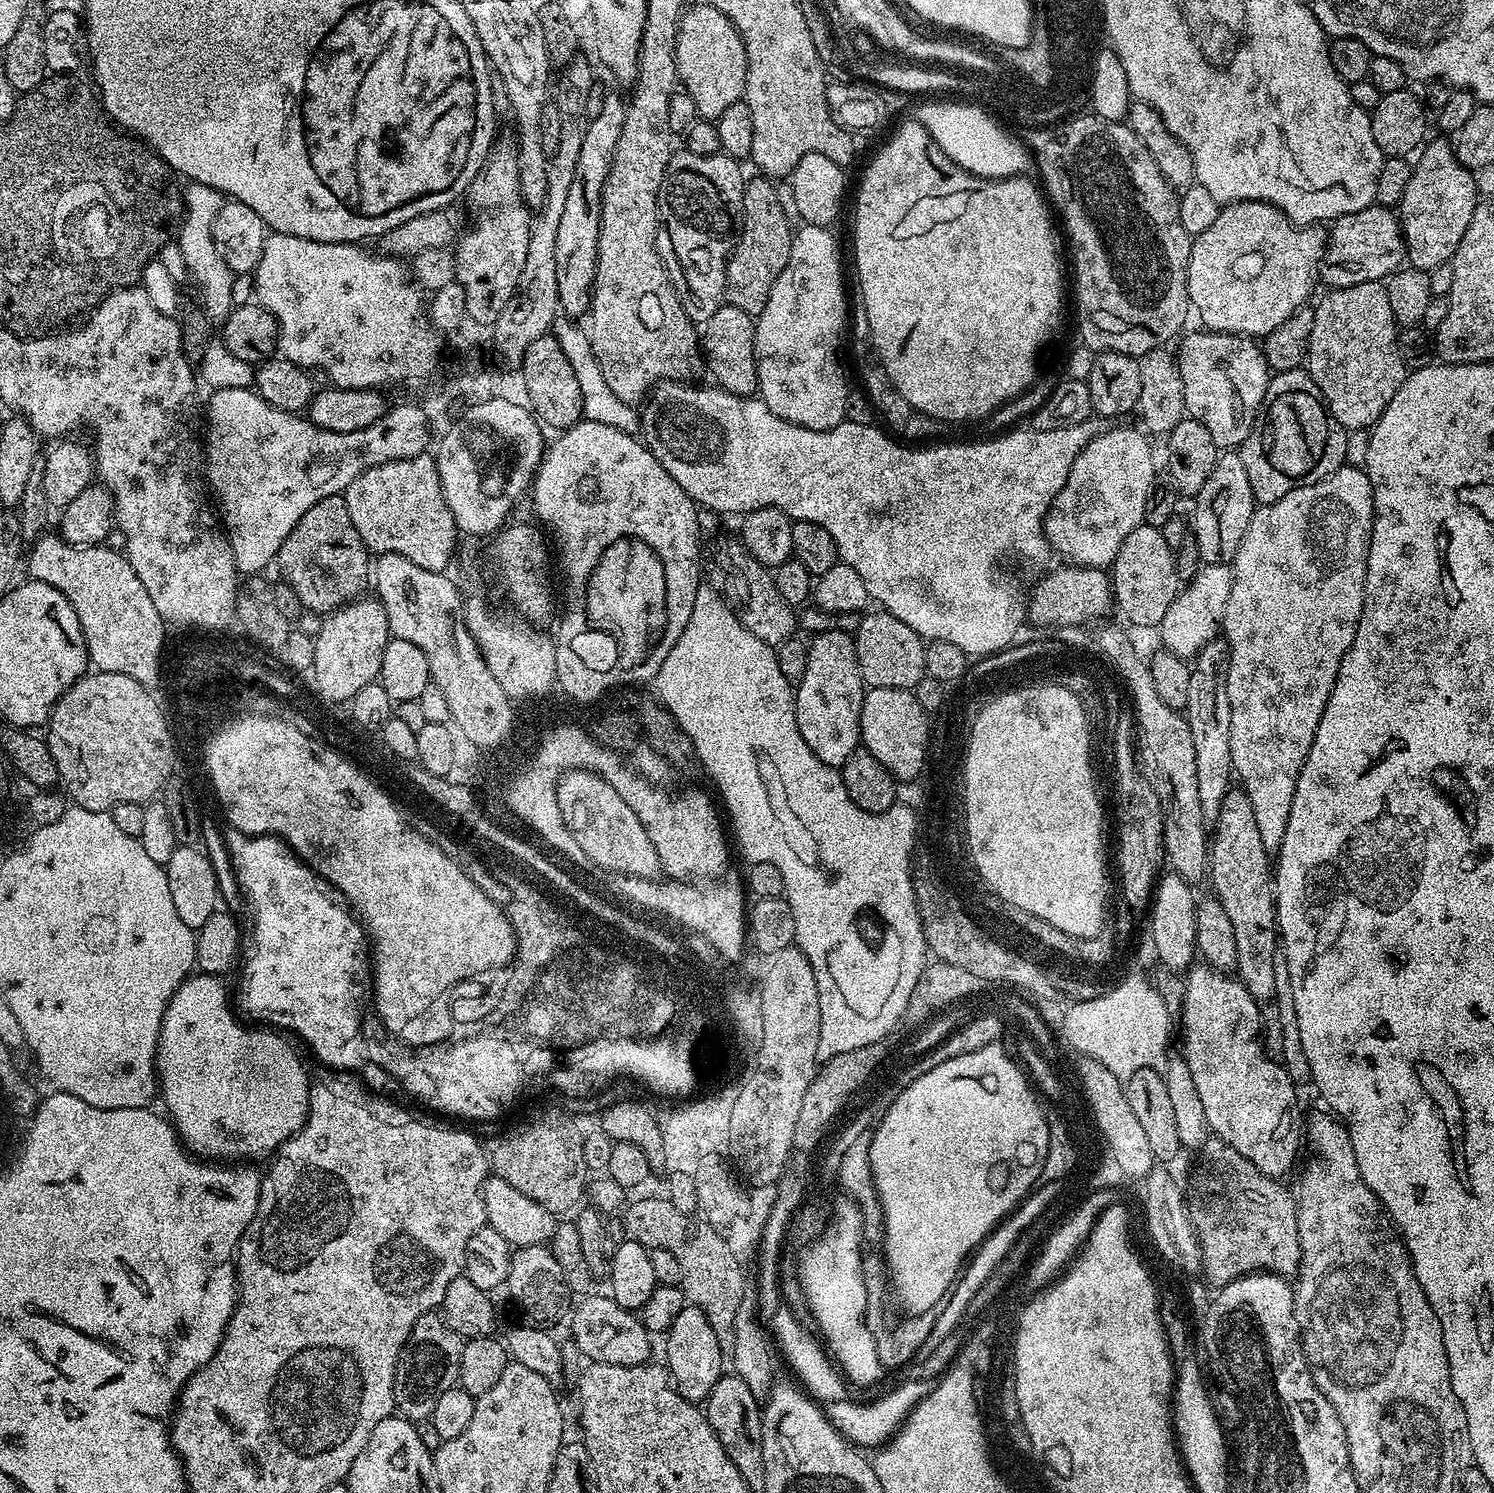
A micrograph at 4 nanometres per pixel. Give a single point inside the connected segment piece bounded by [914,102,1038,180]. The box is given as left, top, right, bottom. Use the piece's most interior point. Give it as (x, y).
(969, 137)

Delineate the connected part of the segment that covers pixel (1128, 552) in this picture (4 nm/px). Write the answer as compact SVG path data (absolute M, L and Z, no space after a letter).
M1143 523L1127 536L1110 566L1110 583L1113 601L1122 606L1135 625L1159 629L1166 610L1182 589L1175 551L1166 546L1159 528Z

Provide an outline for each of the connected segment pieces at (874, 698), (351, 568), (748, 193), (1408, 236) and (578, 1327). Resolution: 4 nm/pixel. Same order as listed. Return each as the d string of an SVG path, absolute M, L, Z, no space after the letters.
M868 688L860 715L860 743L870 750L870 754L876 753L888 767L900 773L900 778L912 776L920 768L921 756L924 755L924 723L927 720L928 716L918 702L915 691Z
M343 495L322 498L311 506L306 514L297 522L297 526L281 544L278 555L283 583L290 585L298 594L301 606L309 612L331 614L359 600L365 595L364 587L370 584L370 553L364 547L358 530L354 530L354 522L350 522L350 510L346 510Z
M768 178L759 179L749 179L744 185L744 222L732 255L728 257L726 289L727 303L754 318L766 310L770 290L774 290L774 282L778 282L778 274L782 274L790 258L794 235L794 224L788 221L789 209L777 194L776 184Z
M1430 140L1419 153L1420 161L1415 161L1406 194L1402 194L1398 205L1407 263L1426 273L1451 261L1478 203L1473 169L1464 168L1462 162L1458 162L1456 149L1449 141L1447 144L1444 140Z
M588 1294L572 1316L571 1343L575 1344L585 1361L597 1364L621 1364L633 1368L649 1363L653 1337L646 1330L635 1311L618 1306L611 1295Z

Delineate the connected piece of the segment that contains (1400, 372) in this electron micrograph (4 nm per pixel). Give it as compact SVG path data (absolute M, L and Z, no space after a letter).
M1381 281L1358 282L1358 286L1333 288L1325 291L1320 304L1315 305L1314 331L1310 334L1306 370L1324 399L1324 405L1334 419L1346 430L1371 429L1390 406L1390 398L1398 394L1406 375L1402 358L1398 354L1398 325L1394 310L1390 310L1390 294Z

